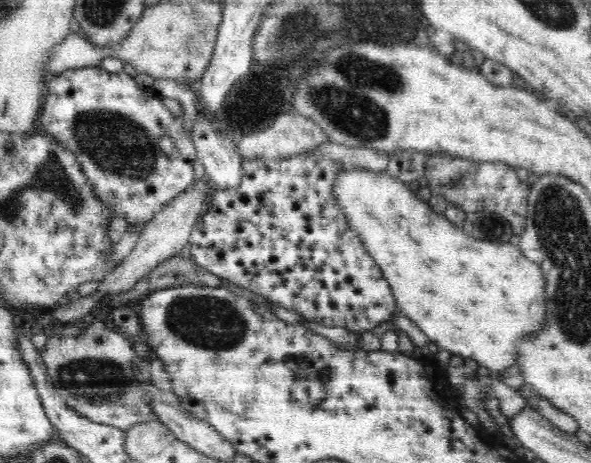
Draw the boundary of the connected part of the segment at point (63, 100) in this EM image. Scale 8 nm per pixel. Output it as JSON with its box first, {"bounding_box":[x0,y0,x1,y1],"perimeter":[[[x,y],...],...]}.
{"bounding_box":[36,66,197,227],"perimeter":[[[100,66],[72,69],[46,81],[46,93],[36,120],[36,129],[71,150],[81,164],[99,200],[111,207],[111,219],[123,216],[128,225],[141,227],[171,199],[193,185],[193,162],[197,152],[183,128],[183,116],[175,117],[154,91],[139,87],[125,72],[110,73]]]}

